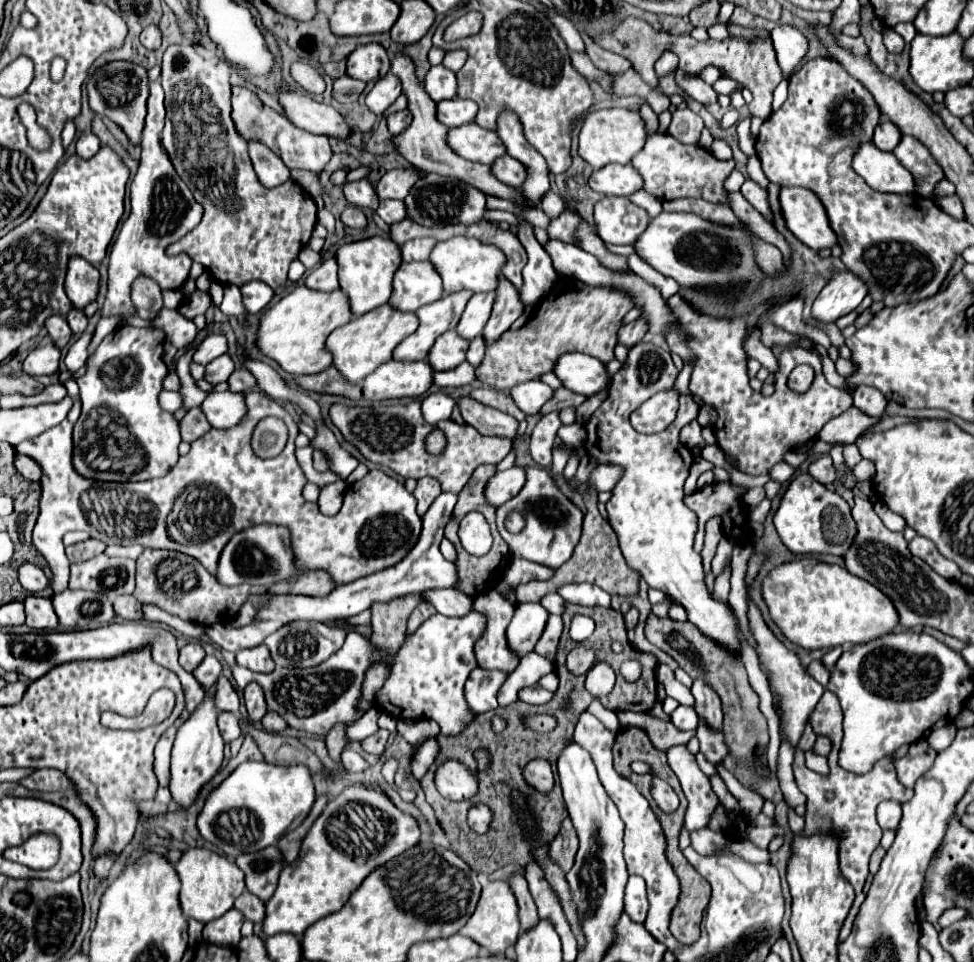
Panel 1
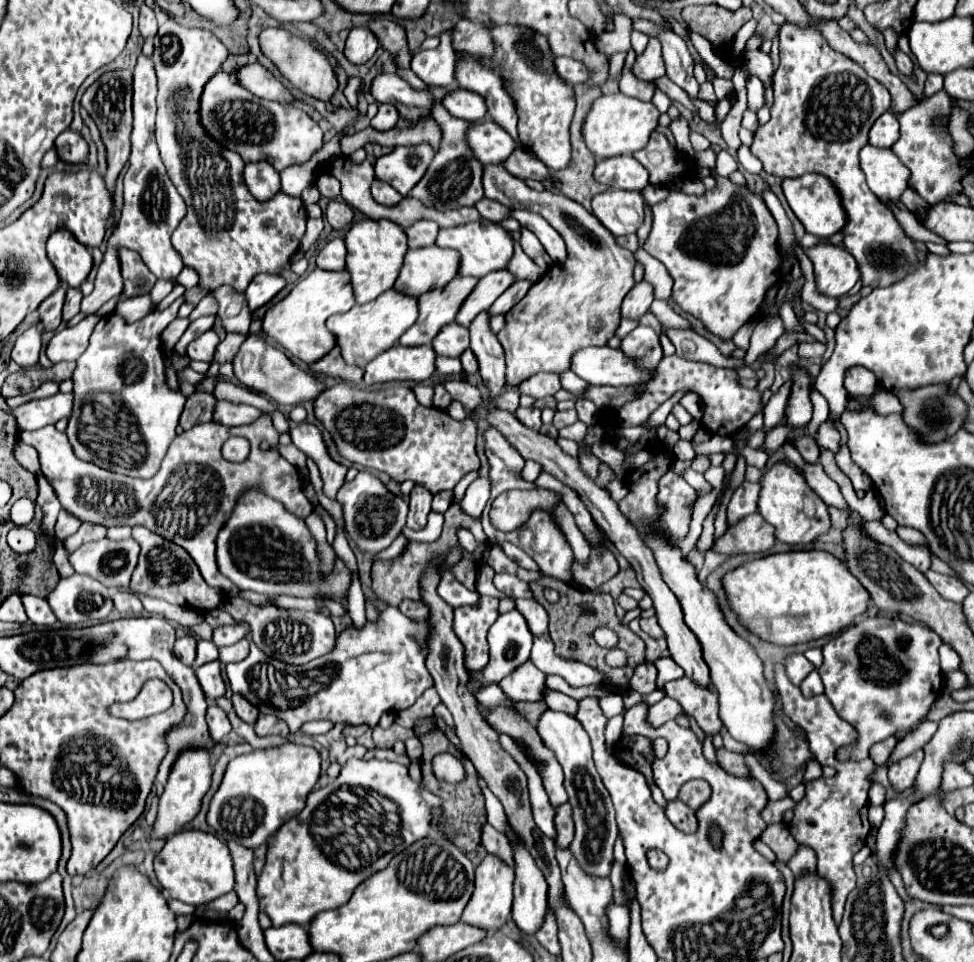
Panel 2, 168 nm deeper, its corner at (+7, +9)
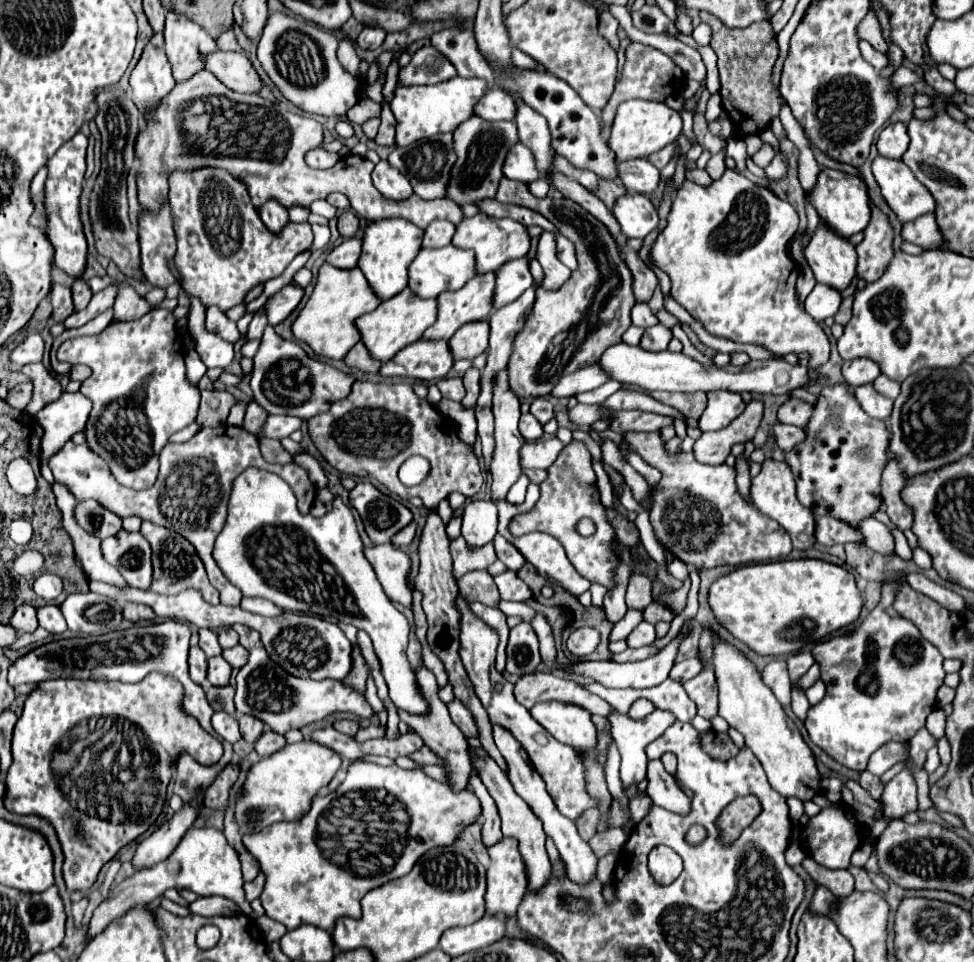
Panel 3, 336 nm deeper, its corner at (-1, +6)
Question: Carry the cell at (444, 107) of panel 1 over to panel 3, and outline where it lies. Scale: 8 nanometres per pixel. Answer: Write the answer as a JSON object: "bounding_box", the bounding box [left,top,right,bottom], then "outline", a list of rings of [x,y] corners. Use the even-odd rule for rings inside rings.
{"bounding_box":[474,88,516,122],"outline":[[[494,88],[488,90],[478,104],[474,106],[474,114],[488,120],[488,122],[496,122],[496,120],[514,120],[514,112],[516,112],[516,104],[512,100],[510,94]]]}

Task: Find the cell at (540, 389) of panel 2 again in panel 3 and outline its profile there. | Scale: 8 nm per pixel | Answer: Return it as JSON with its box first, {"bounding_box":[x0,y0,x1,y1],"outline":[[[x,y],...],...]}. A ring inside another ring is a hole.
{"bounding_box":[550,366,608,398],"outline":[[[588,366],[588,368],[580,368],[568,376],[562,376],[560,382],[554,386],[554,390],[550,392],[550,396],[554,398],[570,398],[576,396],[580,392],[588,392],[594,390],[598,386],[602,386],[608,380],[608,376],[604,376],[604,372],[600,372],[600,366]]]}

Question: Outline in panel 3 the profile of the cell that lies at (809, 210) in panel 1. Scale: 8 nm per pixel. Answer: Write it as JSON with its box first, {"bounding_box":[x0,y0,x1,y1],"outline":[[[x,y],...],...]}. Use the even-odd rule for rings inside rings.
{"bounding_box":[806,168,870,238],"outline":[[[822,168],[818,174],[816,186],[806,194],[808,202],[816,208],[820,220],[842,238],[850,238],[856,232],[862,232],[870,222],[870,208],[868,208],[868,188],[866,184],[848,172]]]}

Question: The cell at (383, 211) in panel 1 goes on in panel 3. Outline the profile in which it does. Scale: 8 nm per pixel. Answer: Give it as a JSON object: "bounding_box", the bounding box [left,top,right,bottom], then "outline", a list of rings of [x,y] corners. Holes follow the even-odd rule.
{"bounding_box":[372,160,412,200],"outline":[[[380,160],[372,172],[374,186],[380,190],[382,196],[390,200],[406,200],[412,196],[412,186],[396,168],[392,168],[386,160]]]}

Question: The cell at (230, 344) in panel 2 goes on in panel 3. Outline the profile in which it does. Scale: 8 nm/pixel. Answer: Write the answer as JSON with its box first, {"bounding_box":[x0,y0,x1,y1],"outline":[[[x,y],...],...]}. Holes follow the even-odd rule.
{"bounding_box":[246,310,268,340],"outline":[[[258,310],[258,312],[254,314],[250,326],[248,326],[246,338],[248,338],[248,340],[260,340],[260,336],[262,336],[266,324],[268,324],[268,322],[266,322],[266,316],[264,316],[264,310]]]}

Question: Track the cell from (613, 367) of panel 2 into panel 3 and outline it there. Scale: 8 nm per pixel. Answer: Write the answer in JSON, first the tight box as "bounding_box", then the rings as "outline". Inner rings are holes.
{"bounding_box":[600,342,808,394],"outline":[[[624,342],[610,346],[600,358],[600,368],[616,382],[624,386],[634,386],[638,390],[666,390],[666,392],[712,392],[712,390],[730,390],[730,392],[752,392],[752,394],[788,394],[794,388],[802,388],[808,382],[806,366],[790,366],[784,360],[750,360],[746,366],[712,366],[704,368],[696,360],[674,354],[670,350],[664,352],[648,352],[640,346],[628,346]]]}

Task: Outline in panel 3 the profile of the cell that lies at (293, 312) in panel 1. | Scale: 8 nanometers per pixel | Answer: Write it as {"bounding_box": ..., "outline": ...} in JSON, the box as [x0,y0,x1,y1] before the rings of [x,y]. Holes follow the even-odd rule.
{"bounding_box":[292,262,380,360],"outline":[[[324,262],[320,266],[318,282],[308,304],[292,322],[292,334],[296,340],[308,344],[314,354],[330,360],[342,360],[348,350],[360,340],[354,320],[366,312],[372,312],[378,304],[380,300],[376,300],[376,294],[372,292],[372,288],[368,288],[368,282],[358,266],[352,270],[340,270]]]}

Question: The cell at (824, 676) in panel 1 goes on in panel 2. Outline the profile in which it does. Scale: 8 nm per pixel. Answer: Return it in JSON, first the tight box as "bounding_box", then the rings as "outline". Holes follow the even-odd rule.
{"bounding_box":[786,655,814,687],"outline":[[[788,655],[786,657],[786,673],[788,673],[788,679],[798,687],[802,683],[802,679],[814,671],[812,663],[804,657],[804,655]]]}

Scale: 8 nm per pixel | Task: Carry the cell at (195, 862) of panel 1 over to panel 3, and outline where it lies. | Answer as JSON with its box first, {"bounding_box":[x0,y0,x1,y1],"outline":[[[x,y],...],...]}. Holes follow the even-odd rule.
{"bounding_box":[86,828,252,942],"outline":[[[190,828],[184,834],[184,838],[180,840],[180,844],[176,846],[176,850],[166,860],[162,860],[162,862],[158,862],[150,868],[138,870],[134,876],[126,878],[116,888],[112,888],[110,896],[94,910],[94,914],[90,918],[88,932],[86,932],[86,942],[90,942],[96,934],[100,934],[100,930],[106,924],[110,924],[114,918],[122,916],[132,906],[152,902],[154,898],[162,896],[164,890],[168,890],[168,888],[178,888],[178,890],[186,888],[186,890],[192,890],[196,896],[224,896],[224,898],[230,898],[236,904],[240,904],[244,914],[250,916],[252,908],[250,908],[250,902],[244,896],[242,886],[244,886],[244,880],[242,880],[242,872],[240,872],[238,854],[226,842],[224,834],[216,828]]]}

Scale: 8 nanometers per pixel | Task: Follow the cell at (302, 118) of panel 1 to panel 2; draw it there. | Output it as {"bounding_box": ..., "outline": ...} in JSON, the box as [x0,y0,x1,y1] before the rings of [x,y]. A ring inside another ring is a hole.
{"bounding_box":[236,63,294,105],"outline":[[[246,63],[236,71],[236,81],[248,89],[250,93],[254,93],[260,99],[268,99],[268,101],[278,101],[282,105],[288,105],[290,101],[294,101],[294,97],[282,87],[282,83],[278,79],[272,77],[272,73],[268,69],[264,69],[260,63]]]}

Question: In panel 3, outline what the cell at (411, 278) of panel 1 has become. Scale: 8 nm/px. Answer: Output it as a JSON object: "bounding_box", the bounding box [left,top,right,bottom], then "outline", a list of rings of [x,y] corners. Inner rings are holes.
{"bounding_box":[408,246,476,298],"outline":[[[444,246],[438,250],[422,248],[408,268],[408,288],[422,298],[436,298],[444,290],[460,290],[472,276],[476,276],[472,250],[460,250],[456,246]]]}

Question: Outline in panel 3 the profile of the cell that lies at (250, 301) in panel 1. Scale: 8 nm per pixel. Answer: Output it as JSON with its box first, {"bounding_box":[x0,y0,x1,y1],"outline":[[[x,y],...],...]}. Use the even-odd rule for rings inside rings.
{"bounding_box":[264,284,304,326],"outline":[[[286,284],[282,290],[272,294],[264,304],[264,312],[268,316],[268,324],[276,326],[278,322],[282,322],[298,306],[302,294],[304,294],[302,288],[294,286],[294,284]]]}

